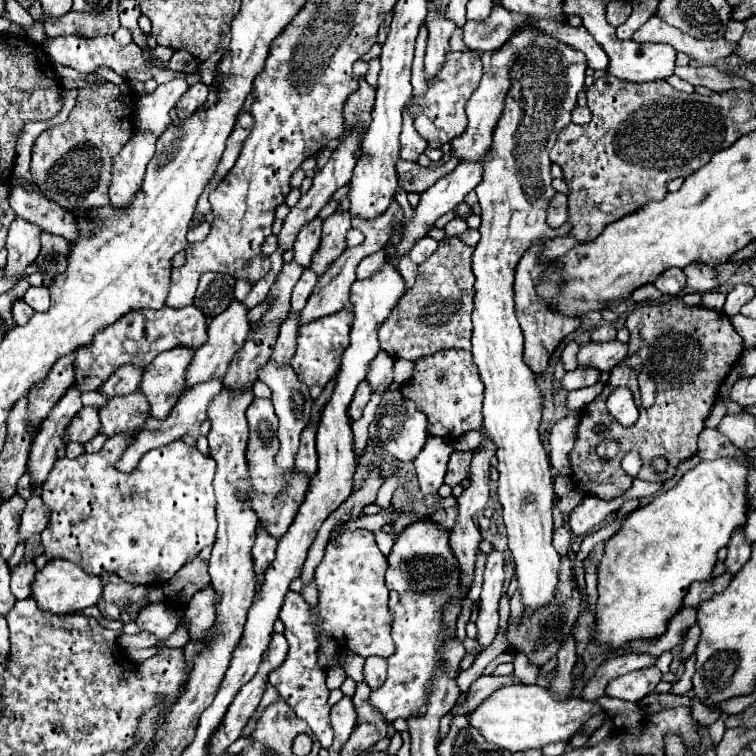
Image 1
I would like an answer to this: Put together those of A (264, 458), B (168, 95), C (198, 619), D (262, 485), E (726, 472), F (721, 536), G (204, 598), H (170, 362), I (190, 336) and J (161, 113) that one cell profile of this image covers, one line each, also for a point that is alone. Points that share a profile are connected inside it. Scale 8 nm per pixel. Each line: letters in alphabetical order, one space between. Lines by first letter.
A D
B J
C G
E F
H
I

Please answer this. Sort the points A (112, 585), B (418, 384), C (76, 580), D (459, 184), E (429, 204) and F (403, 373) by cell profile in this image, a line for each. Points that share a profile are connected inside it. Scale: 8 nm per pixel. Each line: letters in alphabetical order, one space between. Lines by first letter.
A
B
C
D E
F

